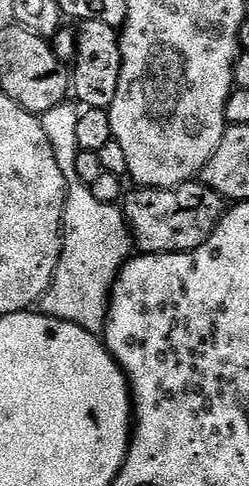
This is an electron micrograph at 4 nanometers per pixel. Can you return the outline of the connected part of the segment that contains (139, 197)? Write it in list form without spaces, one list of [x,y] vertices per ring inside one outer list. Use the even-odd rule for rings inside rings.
[[[203,182],[180,184],[176,190],[138,187],[133,191],[124,197],[123,211],[125,221],[129,223],[129,235],[142,253],[195,250],[211,238],[215,226],[227,211],[225,197]]]

